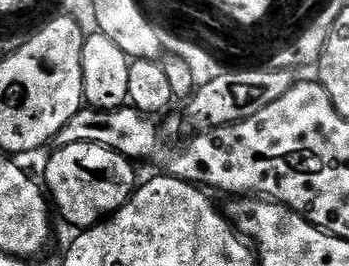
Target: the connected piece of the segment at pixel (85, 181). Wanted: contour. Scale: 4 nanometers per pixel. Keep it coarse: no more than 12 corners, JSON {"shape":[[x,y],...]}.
{"shape":[[57,147],[43,187],[65,223],[94,227],[138,186],[134,160]]}

